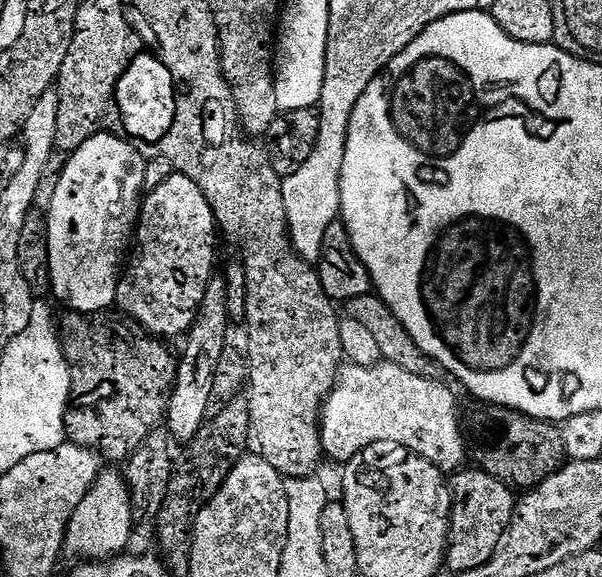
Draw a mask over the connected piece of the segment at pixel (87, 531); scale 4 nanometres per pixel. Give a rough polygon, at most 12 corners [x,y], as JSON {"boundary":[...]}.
{"boundary":[[104,469],[77,504],[66,557],[110,560],[131,542],[131,488]]}

